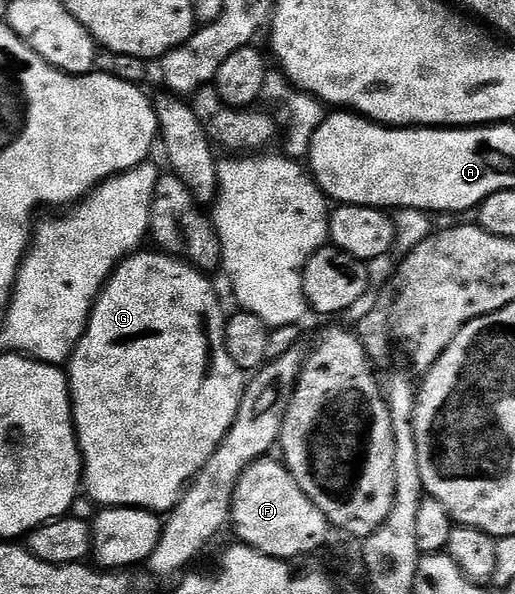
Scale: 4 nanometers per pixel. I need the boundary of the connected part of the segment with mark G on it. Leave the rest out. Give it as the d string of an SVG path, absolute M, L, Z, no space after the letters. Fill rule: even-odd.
M136 251L124 261L120 261L95 301L87 329L83 332L79 346L71 354L69 362L71 408L75 436L79 438L79 451L83 458L81 481L85 486L85 493L96 501L96 506L120 505L134 509L149 509L152 513L166 515L183 498L187 486L194 481L196 475L201 472L205 463L225 439L243 398L245 373L237 367L237 363L233 363L233 359L229 359L229 351L225 347L225 312L223 313L223 305L219 302L210 279L207 278L210 276L204 270L194 269L186 261L180 261L178 257L170 256L162 251L143 252Z

